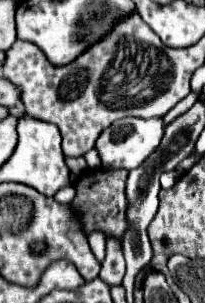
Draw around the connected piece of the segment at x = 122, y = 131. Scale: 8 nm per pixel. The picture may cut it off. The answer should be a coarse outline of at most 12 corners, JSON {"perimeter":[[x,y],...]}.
{"perimeter":[[122,118],[98,136],[104,170],[132,170],[156,150],[162,118]]}

